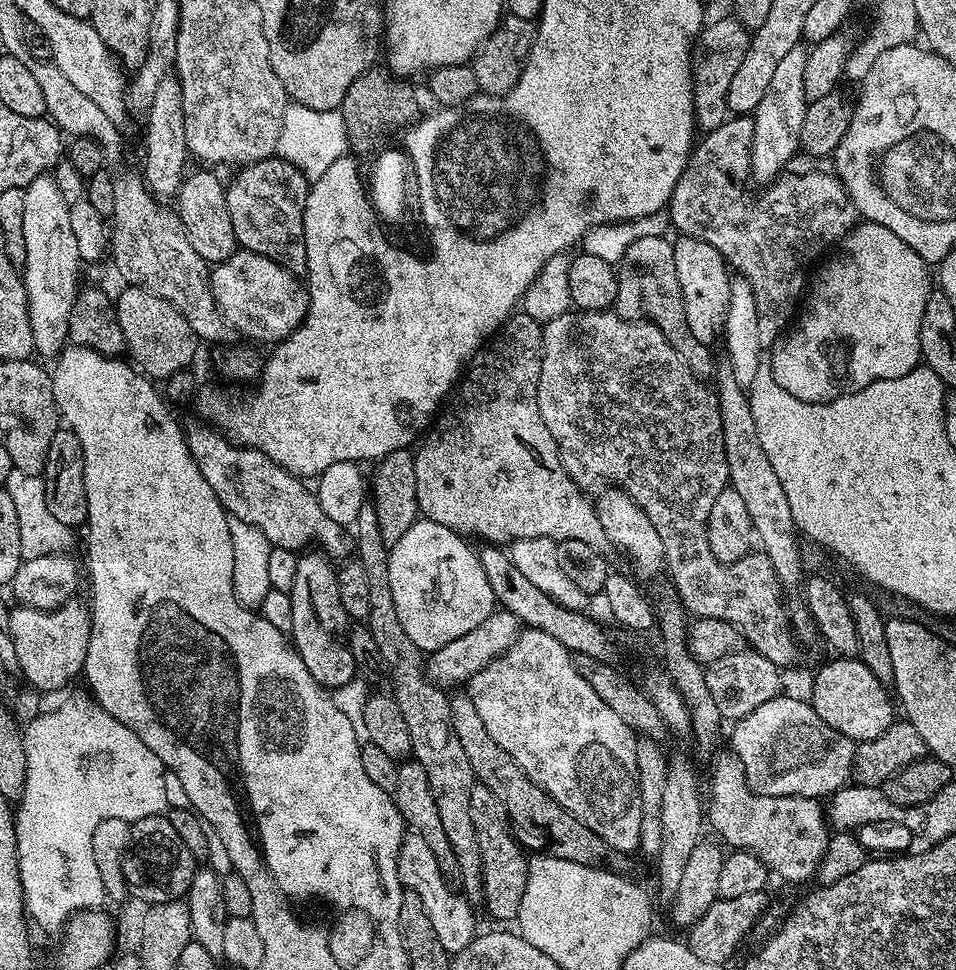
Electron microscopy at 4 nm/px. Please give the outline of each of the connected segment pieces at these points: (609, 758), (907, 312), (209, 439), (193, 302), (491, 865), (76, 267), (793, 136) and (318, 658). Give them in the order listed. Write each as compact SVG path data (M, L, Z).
M525 627L516 639L516 644L510 646L510 650L506 650L494 662L490 662L482 670L478 670L478 674L474 674L474 678L466 685L466 695L472 699L478 714L482 717L482 722L486 726L486 734L490 734L490 738L494 738L494 742L498 742L498 746L502 746L502 750L506 750L506 754L510 754L510 758L514 758L514 762L518 762L521 770L541 790L550 794L550 798L554 798L554 802L558 802L558 806L562 806L567 812L574 814L574 818L578 818L578 822L582 822L582 826L594 830L594 834L598 834L598 838L602 838L602 842L606 842L613 853L624 854L620 852L632 851L635 853L639 849L642 799L639 797L638 762L635 760L637 737L632 728L626 726L626 722L622 722L622 718L618 718L618 714L614 714L614 710L610 710L610 706L606 706L606 702L602 702L602 698L598 698L598 694L594 694L590 682L586 682L586 678L582 678L582 674L578 674L573 653L569 652L566 646L562 646L562 642L558 642L558 638L550 638L550 634L537 628Z
M857 223L843 239L844 249L833 260L825 259L815 269L816 277L814 272L794 327L776 341L770 352L778 386L782 386L786 394L802 398L802 402L825 404L839 396L854 394L879 380L902 378L922 360L922 310L926 310L926 298L934 290L933 281L932 284L928 281L930 266L917 252L910 250L898 234L886 230L881 224Z
M195 423L187 425L184 440L188 444L188 449L198 470L202 470L202 478L206 478L206 482L210 482L210 490L214 490L218 502L231 519L250 522L254 526L258 526L258 530L262 530L262 534L266 534L266 538L273 548L285 548L299 553L305 546L316 545L332 558L337 558L336 556L348 558L353 555L354 540L349 533L348 536L344 533L347 532L345 525L326 518L326 513L322 510L315 491L309 485L307 488L304 485L307 483L301 477L294 476L282 466L278 466L270 457L262 454L256 448L242 448L240 445L232 443L228 437L223 436L221 432L217 432L207 423Z
M143 175L116 180L114 214L110 218L110 260L112 256L125 285L144 288L170 302L190 322L201 341L224 340L230 333L230 325L216 305L209 265L190 246L179 216L171 207L162 205L149 191Z
M479 783L470 794L470 818L474 818L474 834L478 834L478 850L482 858L483 907L488 907L489 914L496 920L515 921L520 915L522 894L526 894L529 857L512 835L502 802L498 802L498 798L494 798L494 794L490 794L490 790Z
M52 175L34 178L34 182L24 187L24 197L26 202L22 213L22 234L26 237L26 258L22 265L22 275L28 299L30 330L34 334L35 351L55 358L69 343L70 310L82 282L82 261L70 227L68 203L66 198L62 198L58 182L54 182Z
M797 46L789 50L782 58L782 63L777 66L772 75L770 87L762 102L758 102L756 111L751 117L752 125L752 171L763 182L771 182L779 176L780 172L797 155L802 148L802 122L806 118L809 106L808 95L804 79L806 78L806 60L809 49Z
M308 550L298 555L298 575L290 593L293 604L291 643L302 662L306 662L310 678L314 678L314 682L321 684L325 690L346 686L358 676L354 654L350 654L345 643L350 621L342 606L342 598L338 598L337 569L334 564L332 568L331 563L333 561L320 550Z

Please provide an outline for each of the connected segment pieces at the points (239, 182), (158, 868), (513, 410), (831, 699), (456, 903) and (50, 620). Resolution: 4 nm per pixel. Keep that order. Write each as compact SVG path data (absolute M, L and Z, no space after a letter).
M273 155L267 160L243 165L240 172L226 184L226 206L230 210L230 222L234 222L237 245L245 252L262 254L286 270L303 277L308 270L306 262L306 238L304 237L304 207L308 197L310 182L290 162Z
M167 815L147 816L132 824L124 873L128 879L128 895L133 901L141 900L144 906L151 906L187 897L190 882L197 870L197 856L190 854L186 842L178 838Z
M520 310L509 316L508 323L504 325L499 335L483 349L482 354L477 355L471 361L470 367L463 373L450 403L443 409L442 414L435 417L430 431L423 437L423 440L425 439L424 445L422 445L422 440L422 443L414 452L416 457L414 462L414 478L418 482L420 516L425 520L438 522L442 526L460 533L465 538L481 536L481 541L497 546L508 546L511 545L512 541L521 540L522 538L550 538L557 542L577 540L578 542L586 542L586 546L591 548L604 550L609 547L610 541L600 521L600 513L596 511L595 503L592 500L588 501L584 497L587 495L572 481L570 474L566 474L566 470L560 461L560 452L556 449L554 434L550 434L550 430L546 430L546 422L542 422L542 414L538 410L538 378L542 370L543 353L544 325L539 324L534 318L530 318L530 314Z
M859 658L828 659L832 660L826 661L812 680L810 703L818 718L822 718L822 722L826 722L826 726L834 729L839 736L853 742L878 738L878 734L887 730L894 719L894 700L889 689L878 682L870 670L866 670Z
M409 831L405 835L396 865L401 885L407 891L418 894L418 898L422 898L422 906L426 906L426 915L434 925L434 934L438 934L438 942L442 942L442 946L449 954L466 950L478 934L476 916L472 913L475 912L473 905L469 904L457 889L457 893L452 889L455 887L442 874L438 861L430 851L429 844L423 840L422 834Z
M69 602L52 611L30 609L23 606L13 607L10 611L10 634L14 642L14 654L18 654L19 675L25 676L27 683L41 694L56 692L64 688L72 679L79 677L84 671L86 662L86 646L90 646L90 630L92 617L89 609L77 602Z

